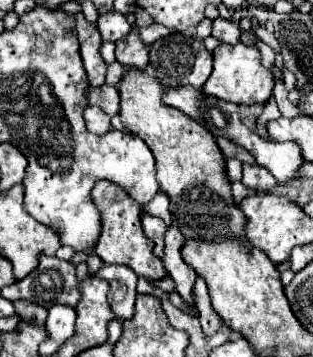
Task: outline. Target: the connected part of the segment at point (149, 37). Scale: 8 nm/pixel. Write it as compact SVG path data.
M151 24L151 26L147 26L147 28L139 28L139 34L141 34L141 40L143 40L145 44L153 44L155 40L171 34L171 30L167 30L167 28L161 26L161 24Z

